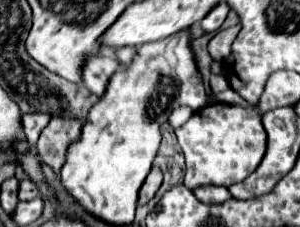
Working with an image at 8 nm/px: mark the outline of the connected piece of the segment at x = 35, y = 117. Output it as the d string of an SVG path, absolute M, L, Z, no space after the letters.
M25 113L21 117L23 127L25 127L25 135L27 135L27 145L19 145L17 149L23 151L25 147L33 147L37 143L37 137L41 133L41 129L49 123L49 113Z

